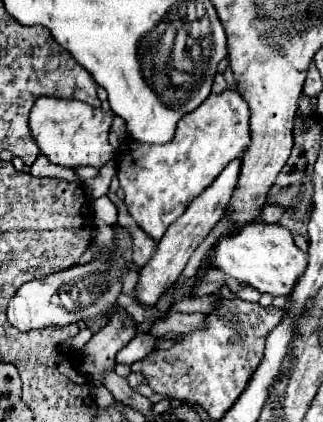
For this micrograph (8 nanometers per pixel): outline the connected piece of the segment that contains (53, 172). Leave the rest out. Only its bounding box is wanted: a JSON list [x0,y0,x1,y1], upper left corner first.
[29,155,77,180]

